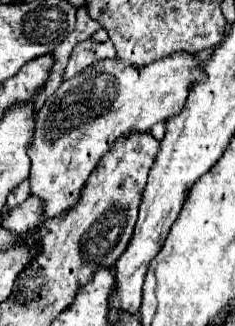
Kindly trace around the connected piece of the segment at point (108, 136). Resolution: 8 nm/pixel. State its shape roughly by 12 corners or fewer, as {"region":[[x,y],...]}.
{"region":[[106,59],[38,111],[42,223],[78,201],[118,137],[178,115],[206,71]]}

